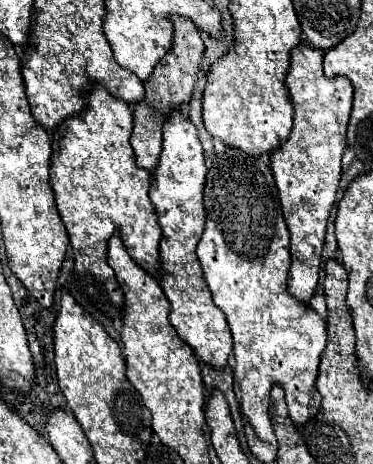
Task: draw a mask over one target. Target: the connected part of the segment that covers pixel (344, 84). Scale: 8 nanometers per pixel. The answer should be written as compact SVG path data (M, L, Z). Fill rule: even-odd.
M303 41L291 51L291 71L287 71L285 85L293 105L293 129L291 137L271 153L271 171L279 189L283 217L291 233L291 269L287 287L295 299L309 303L319 279L325 225L339 187L353 85L345 77L325 77L323 49L313 49Z

